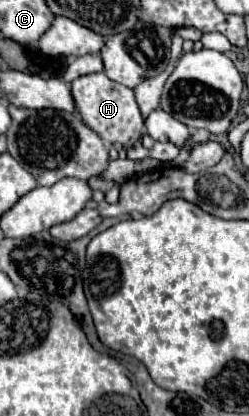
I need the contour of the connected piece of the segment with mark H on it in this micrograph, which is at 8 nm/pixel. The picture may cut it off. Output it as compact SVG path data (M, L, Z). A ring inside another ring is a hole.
M99 72L99 74L81 76L75 82L71 82L71 92L73 92L79 114L83 116L83 122L91 130L95 130L105 142L109 144L119 142L121 146L129 148L139 140L143 132L143 118L141 118L141 112L139 112L139 106L135 102L135 94L131 88L119 82L113 82L105 76L105 72Z

